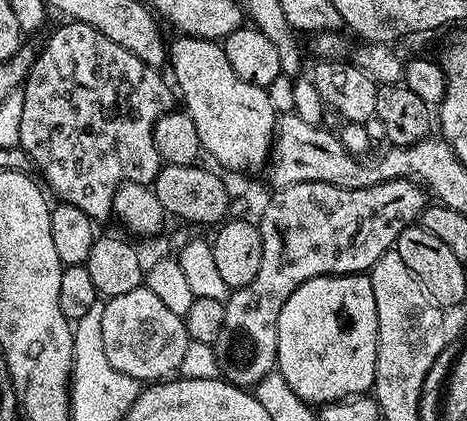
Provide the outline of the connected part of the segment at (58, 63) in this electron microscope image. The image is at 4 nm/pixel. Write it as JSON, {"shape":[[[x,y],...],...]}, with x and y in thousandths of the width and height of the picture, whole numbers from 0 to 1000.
{"shape":[[[137,52],[105,90],[47,202],[47,318],[39,349],[75,397],[86,397],[92,435],[107,456],[111,444],[109,463],[120,463],[122,477],[167,489],[197,525],[216,527],[242,511],[244,461],[257,439],[323,439],[332,430],[347,382],[330,347],[330,299],[370,254],[368,228],[373,238],[370,202],[343,178],[191,57]]]}

